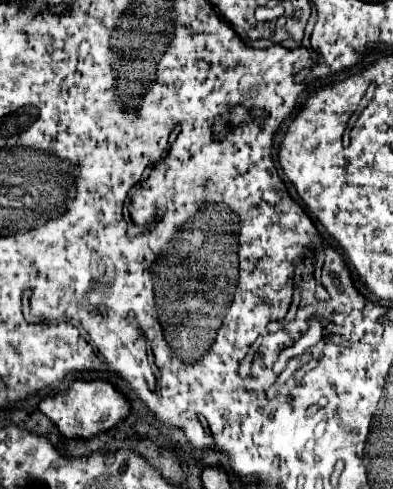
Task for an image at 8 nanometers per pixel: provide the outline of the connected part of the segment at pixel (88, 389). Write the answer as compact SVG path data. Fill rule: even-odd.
M75 381L67 391L47 397L39 403L41 413L45 413L59 429L65 439L91 439L117 427L129 415L129 403L111 383L105 381Z

